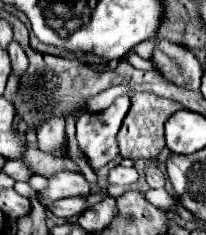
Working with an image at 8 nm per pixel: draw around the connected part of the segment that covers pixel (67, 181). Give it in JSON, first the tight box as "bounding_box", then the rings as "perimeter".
{"bounding_box":[41,172,91,204],"perimeter":[[[59,172],[49,178],[47,190],[41,194],[45,204],[51,204],[59,198],[71,198],[71,196],[91,196],[91,184],[85,180],[83,174],[73,172]]]}

